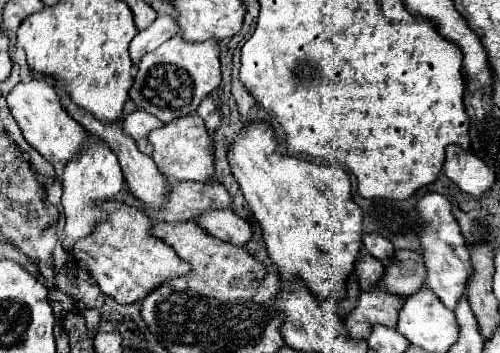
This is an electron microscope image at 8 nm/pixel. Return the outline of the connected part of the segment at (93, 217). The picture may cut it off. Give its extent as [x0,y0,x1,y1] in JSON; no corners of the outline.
[62,138,124,264]

